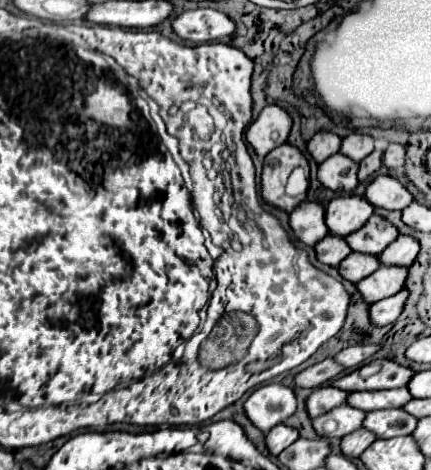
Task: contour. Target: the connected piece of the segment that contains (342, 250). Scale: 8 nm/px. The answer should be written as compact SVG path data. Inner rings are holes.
M327 234L321 242L317 242L315 252L317 252L317 258L319 258L323 264L339 266L339 262L341 262L351 250L349 250L349 244L345 242L345 238L333 238L333 236Z

